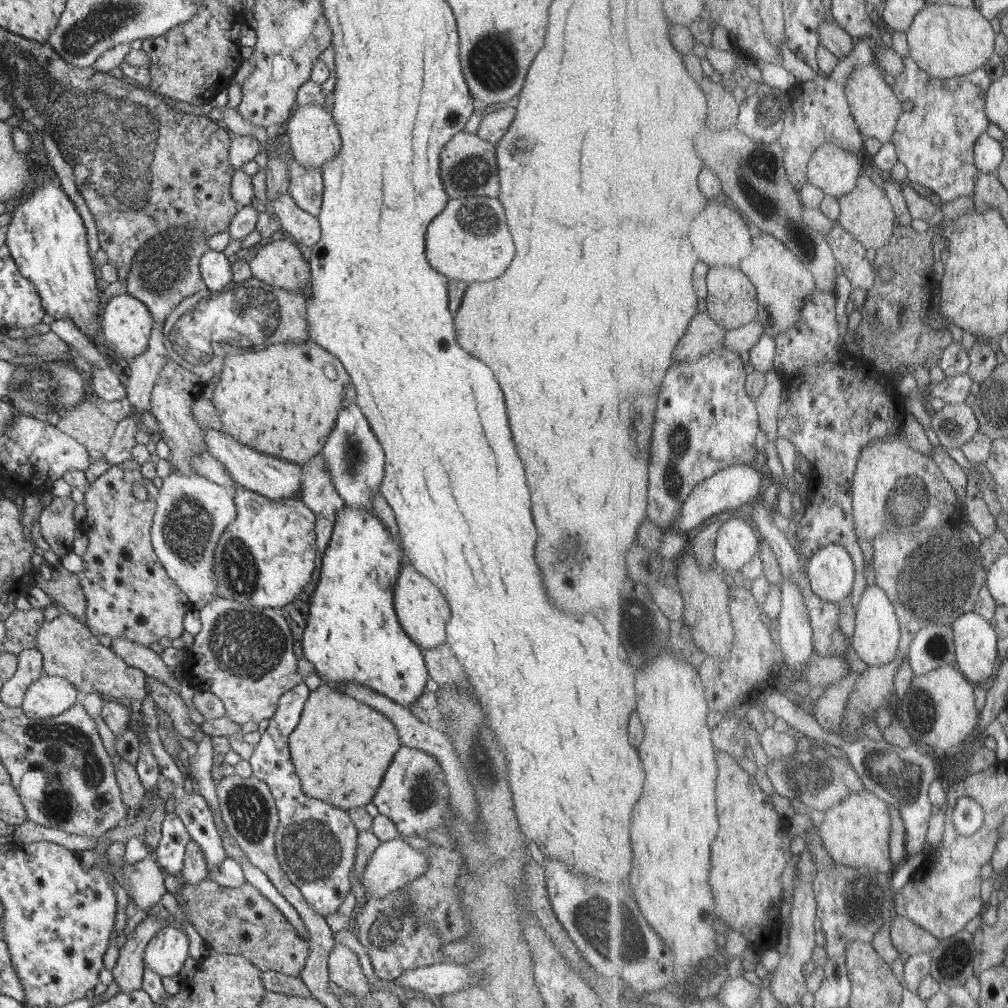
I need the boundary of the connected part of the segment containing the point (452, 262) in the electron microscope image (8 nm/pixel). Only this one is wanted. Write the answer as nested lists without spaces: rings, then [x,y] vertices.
[[[474,197],[450,200],[444,212],[428,225],[426,258],[434,270],[450,280],[470,284],[498,278],[514,258],[514,242],[500,200]]]

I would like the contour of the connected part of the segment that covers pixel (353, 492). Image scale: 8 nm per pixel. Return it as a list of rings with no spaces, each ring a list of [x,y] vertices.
[[[343,399],[334,423],[334,430],[328,435],[321,452],[325,458],[325,466],[331,472],[334,486],[346,506],[372,511],[371,498],[379,492],[383,479],[384,452],[376,436],[372,434],[366,418],[362,416],[362,412],[354,402],[350,403]]]

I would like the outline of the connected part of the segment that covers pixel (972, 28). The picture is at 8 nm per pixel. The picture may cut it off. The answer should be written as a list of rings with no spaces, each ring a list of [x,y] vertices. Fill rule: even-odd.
[[[932,3],[916,17],[915,23],[909,30],[909,39],[912,47],[911,56],[914,57],[918,64],[927,70],[932,76],[941,79],[951,79],[954,77],[970,75],[978,69],[984,69],[988,61],[996,52],[996,38],[998,32],[994,24],[984,14],[984,11],[974,7],[962,7],[948,3]]]

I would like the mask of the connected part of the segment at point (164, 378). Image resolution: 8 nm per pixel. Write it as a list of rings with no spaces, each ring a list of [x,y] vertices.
[[[170,358],[166,361],[164,368],[158,375],[158,380],[151,390],[151,398],[149,400],[149,412],[156,420],[161,433],[156,439],[158,442],[166,442],[169,448],[168,462],[174,466],[174,470],[181,475],[190,476],[198,475],[193,469],[191,461],[193,457],[198,457],[205,451],[205,442],[203,440],[203,432],[198,427],[191,412],[190,406],[193,404],[196,395],[190,394],[190,388],[202,388],[196,382],[198,376],[190,376],[187,369],[182,368]]]

